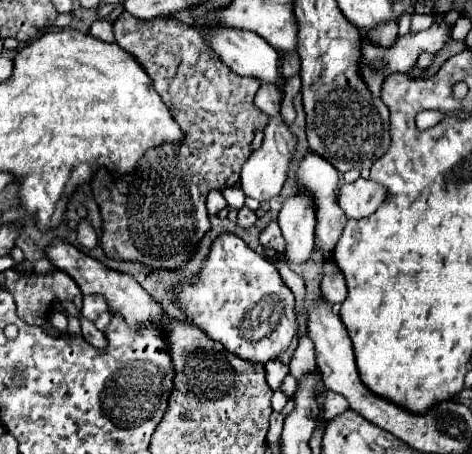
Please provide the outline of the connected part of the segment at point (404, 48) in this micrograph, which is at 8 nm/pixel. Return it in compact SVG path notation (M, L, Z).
M434 23L430 29L426 31L418 31L418 33L406 33L406 35L398 35L396 41L392 43L392 47L380 47L380 45L374 45L372 41L366 39L366 35L362 35L360 39L360 45L362 45L362 57L360 57L360 77L362 81L368 85L368 89L372 91L372 95L378 95L380 97L380 91L382 91L382 83L388 75L392 73L410 73L414 67L416 67L416 61L422 53L438 53L446 39L450 37L450 29L452 27L446 27L442 23Z

